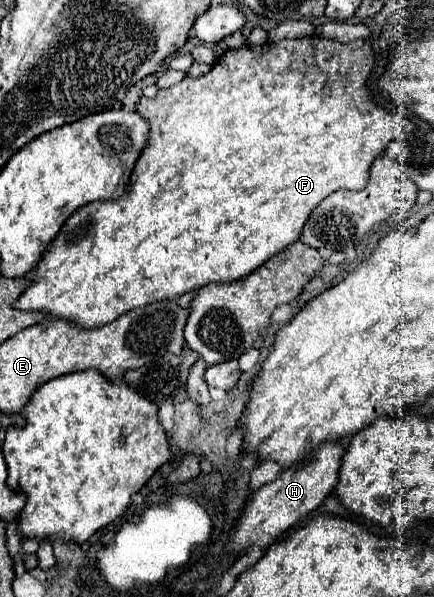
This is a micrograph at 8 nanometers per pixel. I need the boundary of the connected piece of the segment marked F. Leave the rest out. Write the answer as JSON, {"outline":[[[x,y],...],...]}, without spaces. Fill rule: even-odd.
{"outline":[[[304,36],[296,40],[268,42],[264,46],[242,46],[236,50],[226,50],[214,62],[212,70],[202,78],[184,78],[176,86],[160,90],[154,100],[142,98],[138,102],[138,112],[150,122],[152,136],[134,166],[126,192],[118,200],[98,200],[82,206],[76,212],[76,216],[72,216],[62,226],[62,230],[50,244],[48,252],[42,256],[42,262],[34,268],[36,276],[32,276],[32,286],[24,292],[24,296],[16,300],[16,308],[44,310],[60,318],[74,320],[82,328],[96,328],[116,320],[120,314],[136,306],[146,306],[158,300],[170,300],[174,296],[186,294],[188,290],[204,288],[210,282],[232,282],[260,268],[264,262],[268,262],[272,256],[276,256],[300,238],[300,232],[316,204],[320,204],[326,196],[330,196],[336,190],[362,190],[368,182],[372,162],[384,154],[386,146],[394,140],[406,141],[406,136],[418,130],[418,126],[412,120],[406,120],[401,114],[388,112],[372,100],[372,92],[368,88],[368,78],[372,70],[374,52],[368,40],[356,40],[354,46],[354,42],[342,44],[338,40],[324,36]]]}

